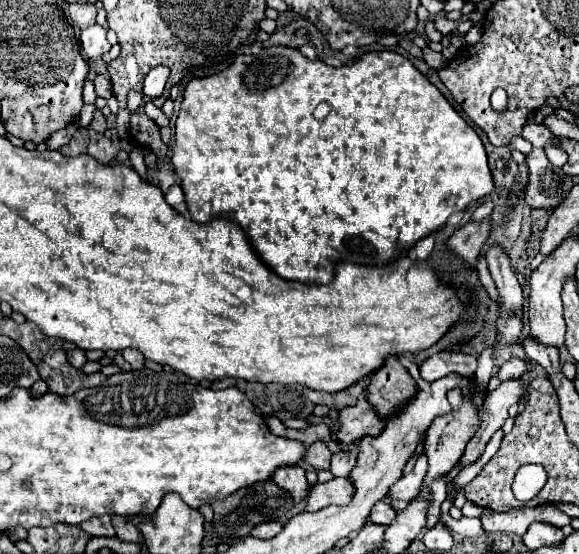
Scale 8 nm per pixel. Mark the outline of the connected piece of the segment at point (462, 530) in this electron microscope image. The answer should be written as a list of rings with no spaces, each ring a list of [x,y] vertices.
[[[441,513],[441,519],[439,521],[443,525],[447,525],[447,527],[451,527],[461,537],[481,537],[481,535],[487,535],[487,531],[481,527],[481,521],[479,519],[461,517],[459,521],[455,521],[455,519],[451,519],[449,513]]]

